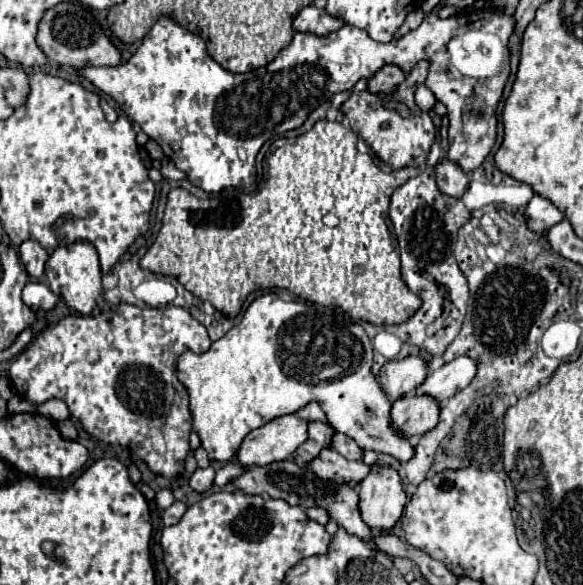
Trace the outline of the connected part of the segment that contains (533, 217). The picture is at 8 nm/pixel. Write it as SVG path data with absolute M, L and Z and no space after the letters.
M534 194L534 198L528 202L524 216L526 216L528 228L532 232L540 232L540 234L544 234L550 226L558 224L560 220L564 220L564 214L552 202L548 202L546 198L542 198L538 194Z

